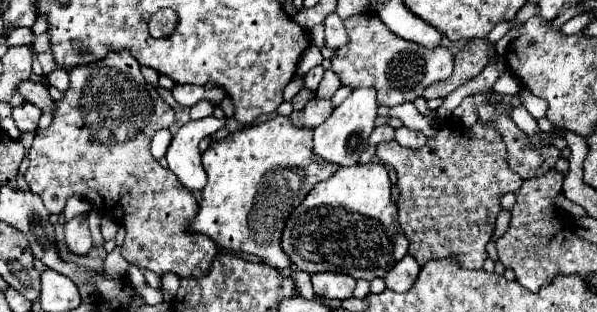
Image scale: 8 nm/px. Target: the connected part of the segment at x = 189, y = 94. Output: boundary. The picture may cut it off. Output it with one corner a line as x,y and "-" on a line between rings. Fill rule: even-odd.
173,85
173,97
183,101
183,105
193,105
197,103
199,99
205,99
205,89
203,87
197,87
197,85
-
191,101
191,103
187,103

